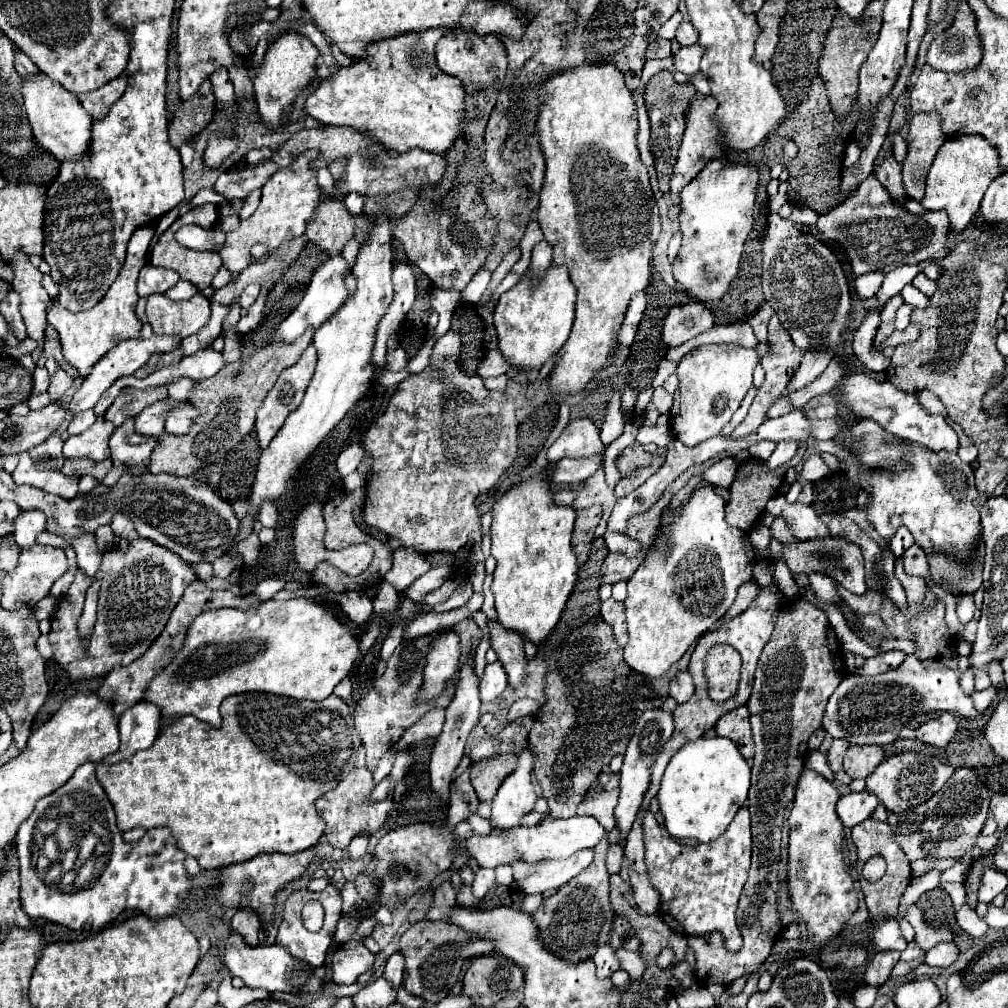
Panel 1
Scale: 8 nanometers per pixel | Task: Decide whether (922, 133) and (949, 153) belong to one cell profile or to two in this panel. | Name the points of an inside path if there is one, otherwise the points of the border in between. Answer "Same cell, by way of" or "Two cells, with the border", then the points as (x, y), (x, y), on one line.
Two cells, with the border (921, 202), (924, 197), (928, 170), (931, 168), (931, 163), (939, 147), (943, 146), (946, 138)

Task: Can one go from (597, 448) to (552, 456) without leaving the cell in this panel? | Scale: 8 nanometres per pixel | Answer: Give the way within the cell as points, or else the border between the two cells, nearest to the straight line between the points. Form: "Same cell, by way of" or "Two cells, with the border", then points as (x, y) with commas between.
Same cell, by way of (576, 449), (561, 445)

